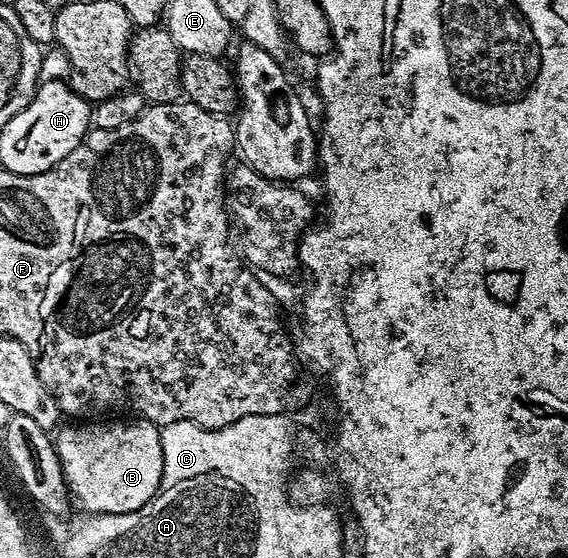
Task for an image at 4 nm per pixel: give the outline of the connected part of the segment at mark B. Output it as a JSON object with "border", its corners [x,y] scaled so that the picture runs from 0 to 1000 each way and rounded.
{"border":[[[173,753],[123,760],[130,763],[111,762],[93,787],[116,869],[129,898],[137,898],[153,914],[153,923],[232,921],[276,885],[278,869],[285,866],[285,781],[280,765],[255,753],[165,754]]]}

